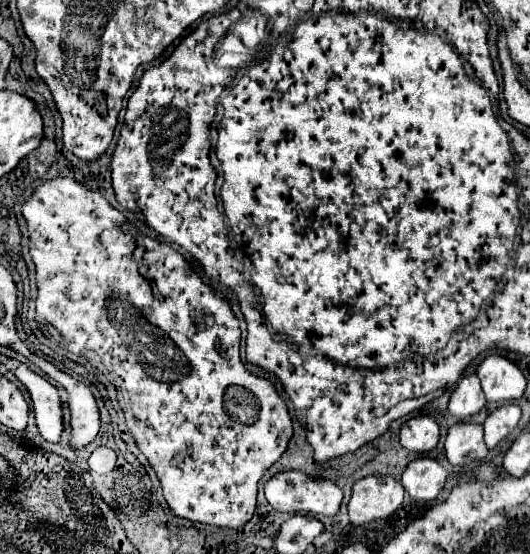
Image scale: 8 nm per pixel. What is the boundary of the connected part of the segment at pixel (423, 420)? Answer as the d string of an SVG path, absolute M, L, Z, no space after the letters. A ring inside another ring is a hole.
M419 415L419 417L413 417L407 423L403 423L399 437L401 437L401 445L407 451L427 453L427 451L435 449L437 441L439 441L439 427L433 421L433 417Z

